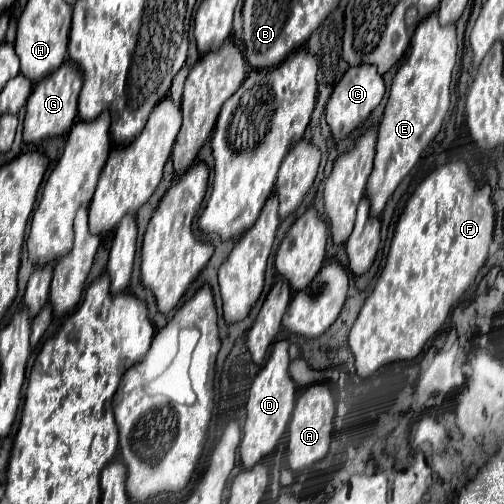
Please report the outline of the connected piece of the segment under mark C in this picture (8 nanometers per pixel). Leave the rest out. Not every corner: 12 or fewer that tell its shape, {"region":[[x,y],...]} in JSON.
{"region":[[374,66],[348,68],[326,122],[346,138],[380,104],[386,88]]}

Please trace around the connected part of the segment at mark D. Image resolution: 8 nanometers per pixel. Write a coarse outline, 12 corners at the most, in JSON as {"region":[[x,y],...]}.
{"region":[[276,342],[250,386],[244,468],[268,456],[292,418],[288,342]]}

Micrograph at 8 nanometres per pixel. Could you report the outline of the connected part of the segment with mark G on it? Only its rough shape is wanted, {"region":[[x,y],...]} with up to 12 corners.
{"region":[[70,60],[26,102],[24,142],[62,136],[76,118],[82,72]]}

